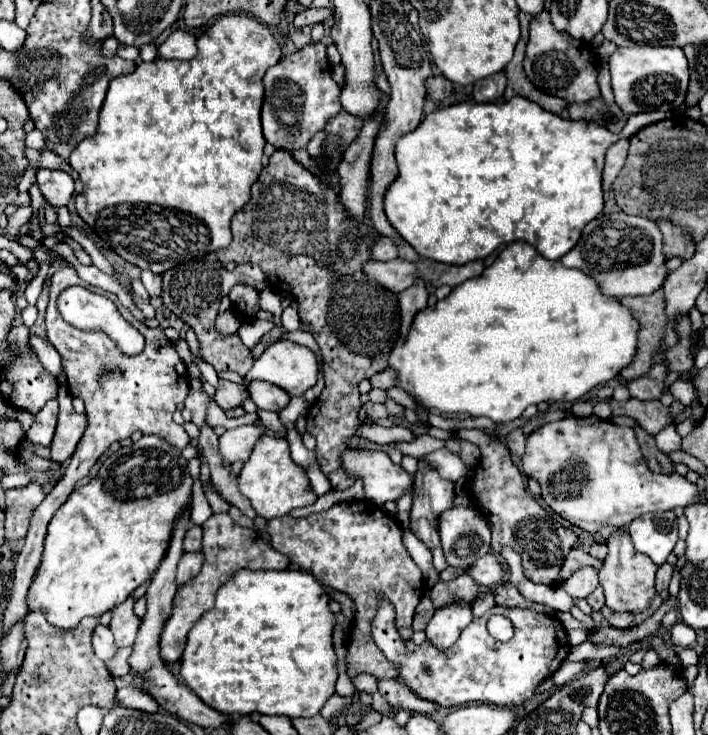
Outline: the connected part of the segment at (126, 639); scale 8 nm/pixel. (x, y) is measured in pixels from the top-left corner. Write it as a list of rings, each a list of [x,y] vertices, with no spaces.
[[[130,594],[122,604],[116,604],[112,608],[112,622],[110,622],[110,630],[116,638],[116,646],[132,646],[134,638],[138,634],[140,622],[142,618],[134,614],[134,596]]]

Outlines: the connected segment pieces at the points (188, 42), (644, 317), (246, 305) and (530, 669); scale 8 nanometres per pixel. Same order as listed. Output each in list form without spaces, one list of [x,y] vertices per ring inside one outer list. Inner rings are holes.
[[[176,30],[160,46],[160,56],[174,60],[190,60],[196,56],[196,38],[186,30]]]
[[[662,290],[648,294],[648,296],[634,296],[634,298],[618,298],[620,304],[624,304],[632,316],[638,320],[640,330],[638,330],[638,350],[630,366],[622,368],[620,376],[630,380],[638,378],[648,372],[650,364],[654,362],[654,354],[658,350],[658,342],[662,340],[662,330],[666,324],[666,314],[664,314],[664,298]]]
[[[236,284],[228,298],[232,300],[232,310],[236,310],[240,314],[242,320],[246,318],[254,318],[258,312],[260,312],[260,304],[258,304],[258,298],[260,298],[260,292],[252,286],[246,286],[246,284]]]
[[[378,596],[376,616],[372,620],[372,638],[394,668],[398,668],[400,682],[416,696],[442,708],[466,706],[472,702],[518,708],[534,696],[536,686],[548,680],[570,652],[570,642],[560,620],[528,608],[504,606],[492,606],[484,616],[474,618],[472,624],[462,630],[456,644],[446,648],[446,652],[434,648],[430,640],[424,640],[418,646],[414,640],[402,640],[394,624],[394,606],[384,596]],[[494,614],[506,616],[514,624],[514,638],[506,644],[496,642],[486,630],[486,622]]]

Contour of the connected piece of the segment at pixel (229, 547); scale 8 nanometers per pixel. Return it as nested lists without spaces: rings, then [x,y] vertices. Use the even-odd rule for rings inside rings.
[[[212,514],[206,522],[204,522],[204,566],[200,570],[198,576],[190,578],[190,582],[182,584],[176,590],[174,596],[174,604],[172,604],[172,614],[170,618],[164,622],[164,628],[160,632],[160,656],[164,662],[178,662],[184,646],[186,646],[186,634],[188,630],[196,624],[196,620],[214,606],[214,596],[216,590],[230,578],[230,574],[234,574],[240,568],[248,568],[248,570],[286,570],[290,560],[276,552],[274,548],[270,548],[262,536],[252,530],[252,528],[240,528],[232,522],[232,518],[228,514]]]

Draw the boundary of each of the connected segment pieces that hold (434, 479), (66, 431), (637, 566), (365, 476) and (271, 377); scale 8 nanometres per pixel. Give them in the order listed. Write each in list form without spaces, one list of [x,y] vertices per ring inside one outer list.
[[[422,458],[420,468],[414,476],[414,504],[412,504],[412,526],[416,526],[416,536],[430,548],[434,556],[434,568],[438,572],[446,570],[448,564],[444,560],[440,538],[436,532],[436,518],[452,508],[454,500],[454,484],[442,480],[436,470],[432,470]]]
[[[66,384],[60,386],[58,404],[60,404],[60,414],[58,414],[56,434],[54,434],[54,440],[50,444],[50,458],[54,462],[62,464],[72,456],[78,440],[82,438],[84,428],[86,428],[86,416],[78,414],[74,410],[72,396],[70,396]]]
[[[618,528],[608,538],[608,556],[600,570],[600,586],[604,588],[606,606],[610,606],[616,612],[634,612],[634,614],[640,614],[642,610],[646,610],[656,596],[656,590],[654,590],[656,570],[658,566],[648,556],[642,556],[634,550],[628,528]]]
[[[346,450],[342,454],[342,466],[354,480],[362,480],[366,500],[382,506],[384,502],[394,502],[412,486],[412,476],[402,470],[402,466],[392,464],[388,454],[382,450]]]
[[[278,340],[274,344],[270,344],[264,350],[264,354],[254,362],[254,366],[247,373],[246,379],[248,381],[266,380],[270,384],[280,386],[290,396],[302,396],[308,388],[312,388],[316,384],[316,372],[318,372],[318,364],[316,364],[316,356],[310,348],[300,346],[292,340]]]

